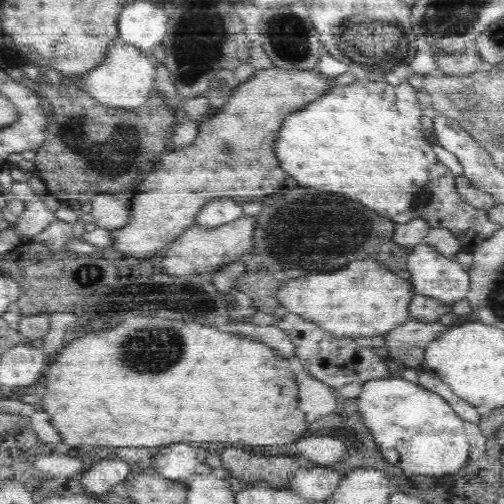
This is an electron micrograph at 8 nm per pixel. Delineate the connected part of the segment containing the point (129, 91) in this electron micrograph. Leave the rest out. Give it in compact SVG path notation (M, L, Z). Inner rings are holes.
M118 40L108 46L106 58L85 75L78 76L78 82L88 94L100 104L121 109L135 109L143 106L156 84L156 61L151 55L144 54L133 45Z

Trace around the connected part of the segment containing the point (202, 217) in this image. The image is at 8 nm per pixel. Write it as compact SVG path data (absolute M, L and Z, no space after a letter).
M212 200L195 217L195 224L200 228L211 229L228 224L244 216L242 203L236 200Z

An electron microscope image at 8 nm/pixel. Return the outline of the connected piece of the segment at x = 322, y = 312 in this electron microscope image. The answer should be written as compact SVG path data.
M360 260L360 264L348 264L348 268L340 272L290 280L276 290L275 299L286 312L312 321L334 336L373 337L385 335L410 319L409 306L414 295L411 281L396 276L380 264Z

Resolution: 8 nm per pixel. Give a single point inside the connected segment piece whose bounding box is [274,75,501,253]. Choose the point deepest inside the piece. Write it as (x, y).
(365, 139)

